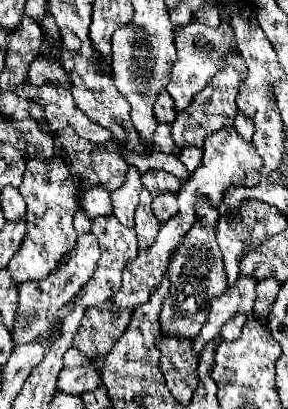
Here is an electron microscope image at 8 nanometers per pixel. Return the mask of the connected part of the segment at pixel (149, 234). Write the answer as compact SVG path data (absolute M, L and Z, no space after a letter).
M141 191L141 201L135 211L135 231L137 231L141 249L153 245L157 231L159 231L159 221L151 213L151 201L153 201L153 197L149 195L149 191Z

